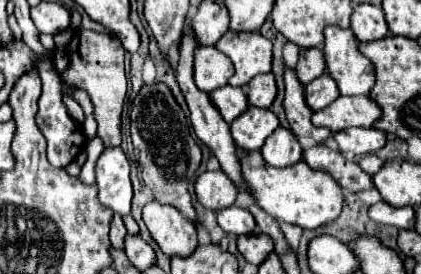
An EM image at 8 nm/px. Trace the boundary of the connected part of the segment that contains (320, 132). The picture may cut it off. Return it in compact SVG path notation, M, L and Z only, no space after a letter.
M286 67L284 71L286 81L286 97L284 97L284 109L290 123L290 129L296 137L308 137L316 143L326 143L332 137L332 131L326 127L312 125L312 109L306 103L304 97L304 85L298 81L294 69Z

